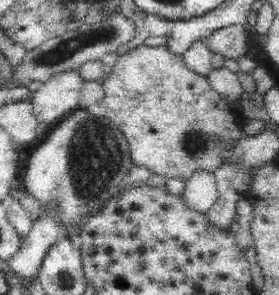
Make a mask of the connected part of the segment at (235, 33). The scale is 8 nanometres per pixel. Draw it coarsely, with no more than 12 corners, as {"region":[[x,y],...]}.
{"region":[[234,24],[213,31],[210,51],[225,59],[248,53],[249,28]]}

